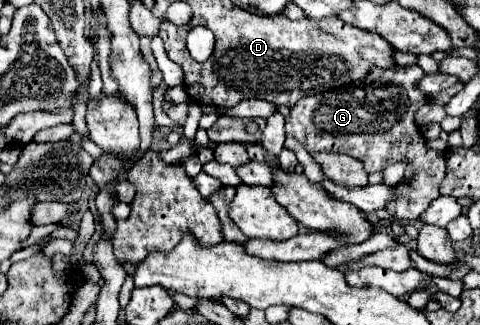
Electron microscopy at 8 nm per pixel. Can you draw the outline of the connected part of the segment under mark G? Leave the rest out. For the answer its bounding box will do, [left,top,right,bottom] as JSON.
[285,66,446,222]

